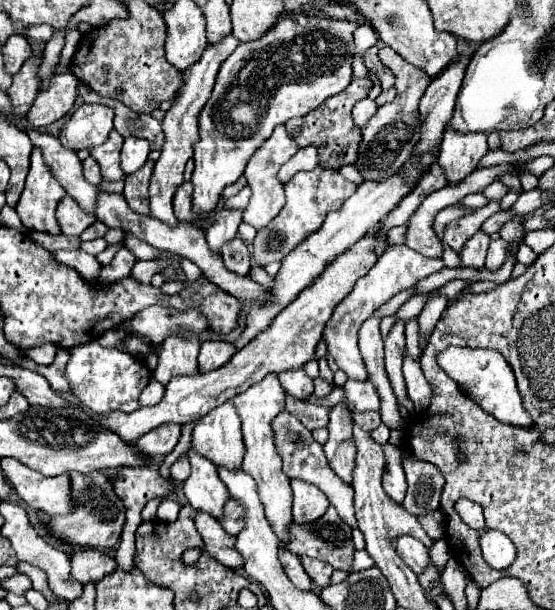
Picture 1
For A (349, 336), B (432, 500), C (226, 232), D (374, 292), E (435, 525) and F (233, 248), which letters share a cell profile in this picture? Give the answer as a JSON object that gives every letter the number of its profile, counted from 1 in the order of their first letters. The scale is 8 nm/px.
{"A":1,"B":2,"C":3,"D":1,"E":4,"F":5}

